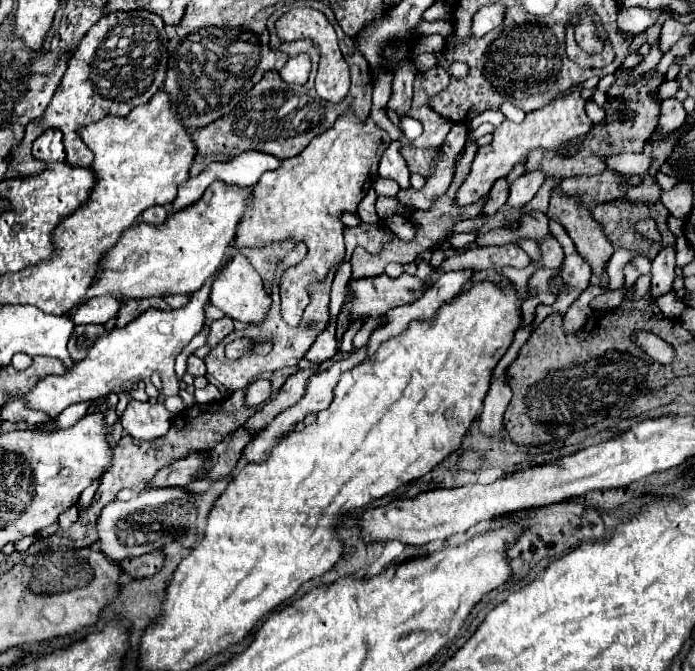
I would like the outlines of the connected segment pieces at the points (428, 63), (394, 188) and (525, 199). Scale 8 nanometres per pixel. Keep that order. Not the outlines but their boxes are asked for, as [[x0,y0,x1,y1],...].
[[414,53,437,71],[373,177,399,197],[507,169,545,207]]

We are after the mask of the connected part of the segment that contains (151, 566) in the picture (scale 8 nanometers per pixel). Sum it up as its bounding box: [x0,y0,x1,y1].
[119,551,165,579]

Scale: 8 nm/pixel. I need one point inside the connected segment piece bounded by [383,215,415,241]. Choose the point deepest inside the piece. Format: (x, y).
(400, 225)

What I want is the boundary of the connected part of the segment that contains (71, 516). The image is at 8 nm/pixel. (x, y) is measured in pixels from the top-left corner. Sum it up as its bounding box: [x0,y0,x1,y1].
[57,503,77,529]

